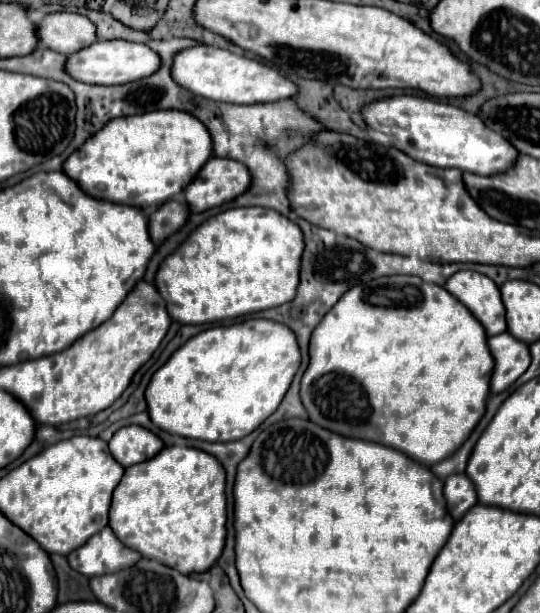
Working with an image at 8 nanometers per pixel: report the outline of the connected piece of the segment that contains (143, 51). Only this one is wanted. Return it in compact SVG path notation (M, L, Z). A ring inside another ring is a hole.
M96 41L94 45L74 53L68 57L66 69L70 69L72 77L78 77L78 81L96 83L96 85L124 85L132 83L144 77L150 77L162 67L160 55L152 51L144 43L130 43L130 41Z

